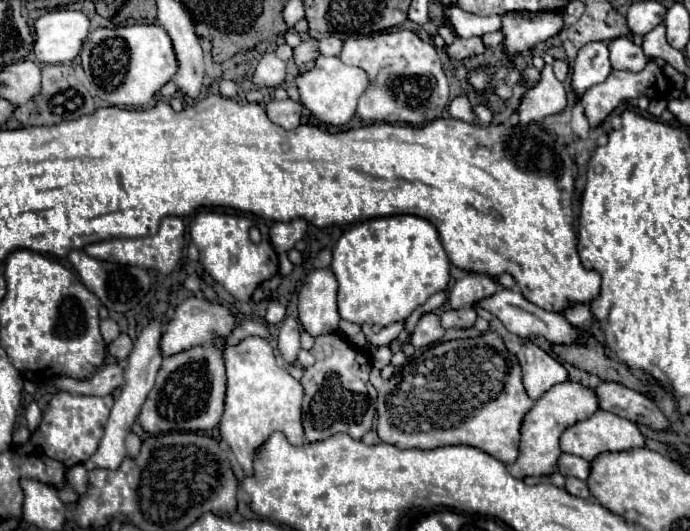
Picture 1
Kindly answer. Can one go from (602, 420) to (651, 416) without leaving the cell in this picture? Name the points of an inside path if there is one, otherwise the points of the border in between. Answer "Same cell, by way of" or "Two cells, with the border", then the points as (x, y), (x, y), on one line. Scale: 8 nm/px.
Two cells, with the border (600, 408), (640, 426)

